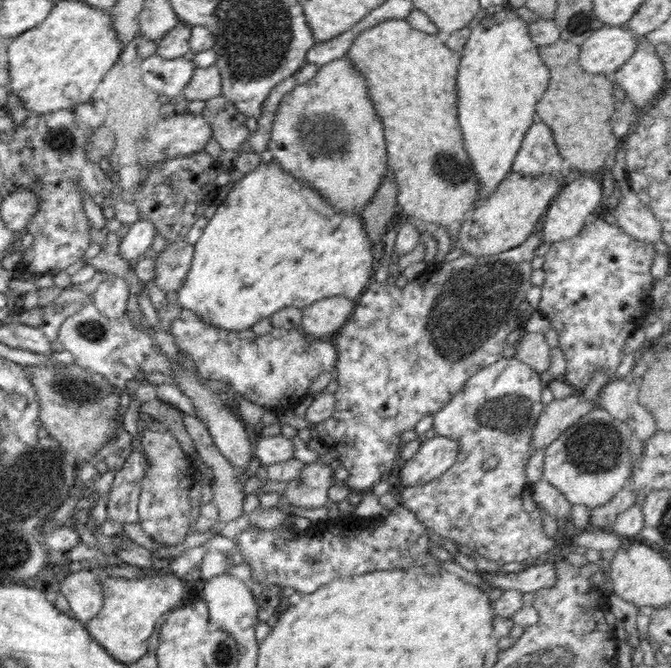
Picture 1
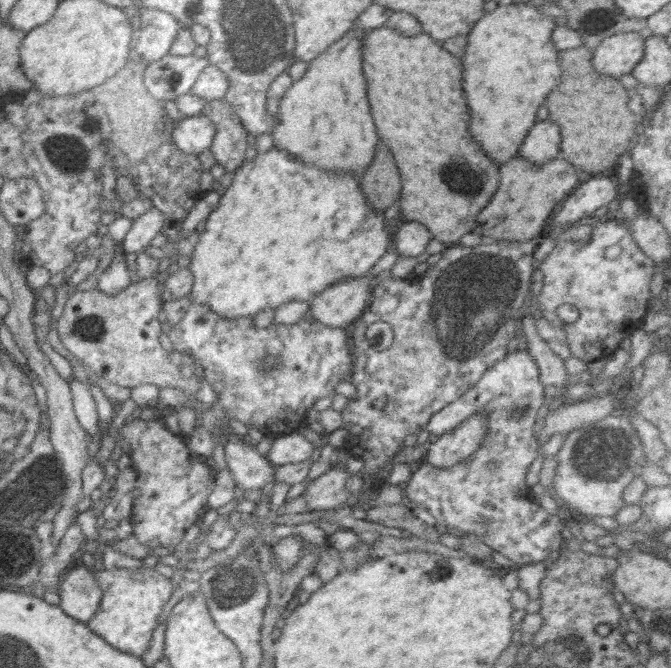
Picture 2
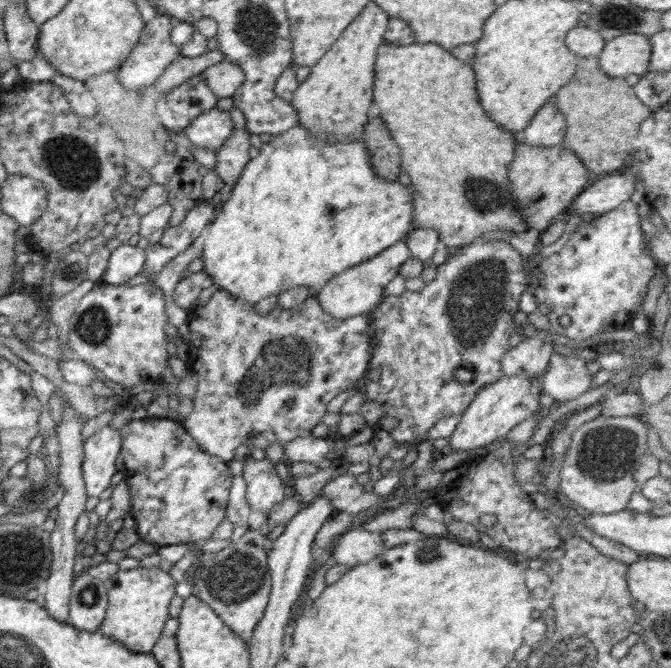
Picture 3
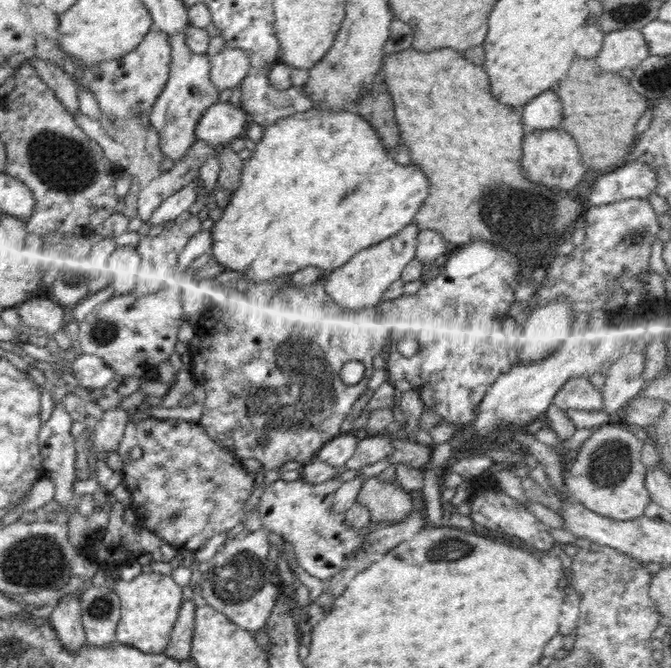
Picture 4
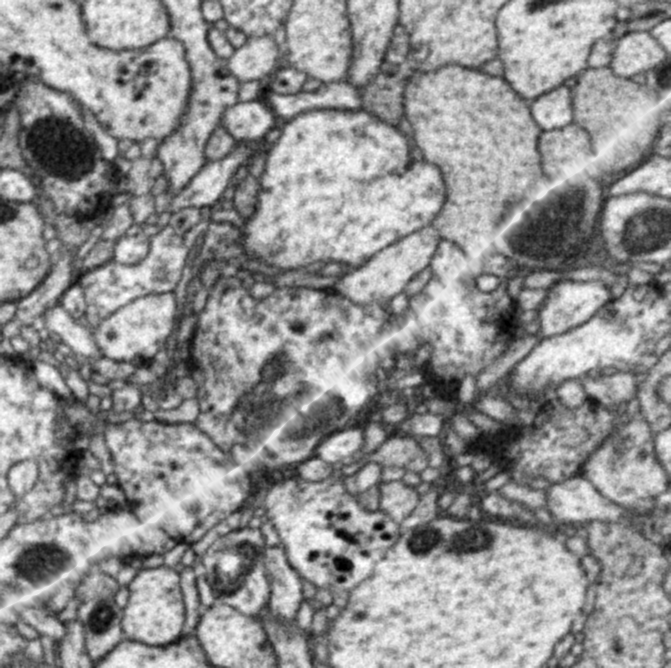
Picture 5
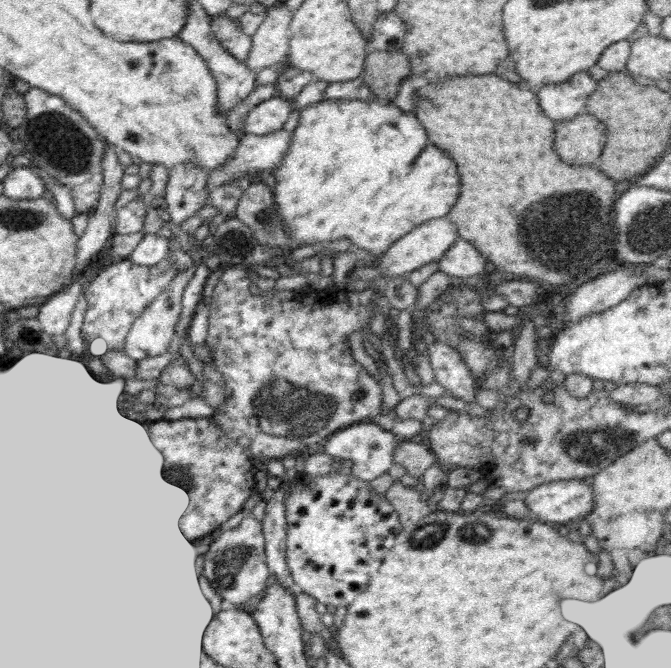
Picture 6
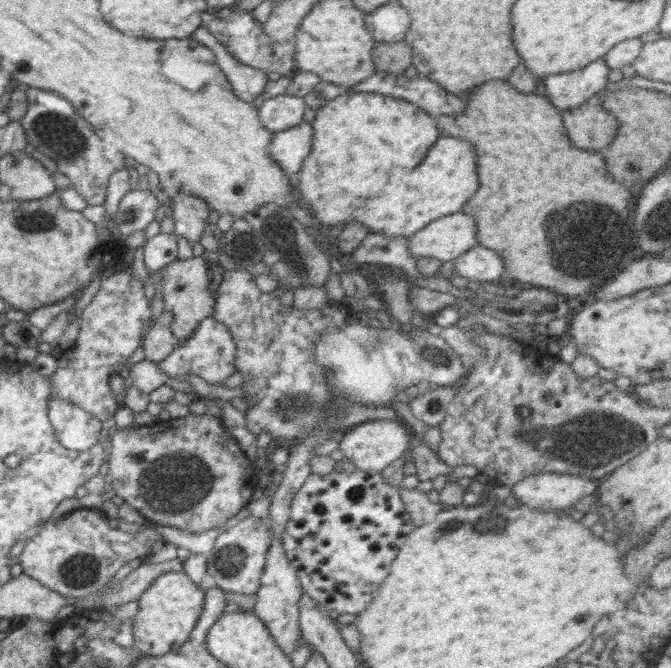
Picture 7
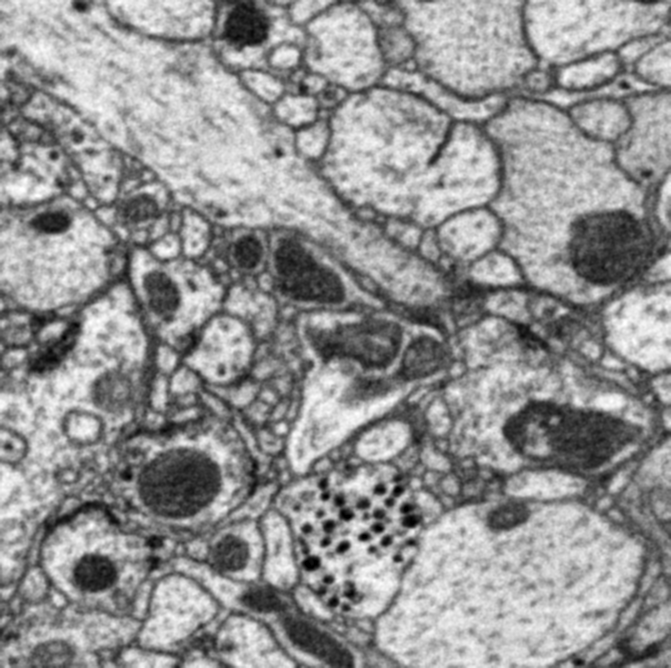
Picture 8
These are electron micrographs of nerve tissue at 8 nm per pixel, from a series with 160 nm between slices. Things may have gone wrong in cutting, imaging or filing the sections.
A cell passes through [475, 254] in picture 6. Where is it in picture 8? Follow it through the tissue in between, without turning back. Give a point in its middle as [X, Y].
[496, 270]

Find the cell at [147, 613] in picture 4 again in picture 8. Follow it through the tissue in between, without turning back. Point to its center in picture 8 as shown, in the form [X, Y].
[179, 609]

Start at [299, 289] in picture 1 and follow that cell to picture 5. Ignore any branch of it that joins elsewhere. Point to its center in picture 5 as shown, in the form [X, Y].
[325, 196]

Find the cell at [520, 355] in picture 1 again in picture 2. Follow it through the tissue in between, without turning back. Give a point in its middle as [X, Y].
[552, 368]

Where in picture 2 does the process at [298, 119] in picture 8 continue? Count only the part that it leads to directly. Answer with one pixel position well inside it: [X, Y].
[194, 135]

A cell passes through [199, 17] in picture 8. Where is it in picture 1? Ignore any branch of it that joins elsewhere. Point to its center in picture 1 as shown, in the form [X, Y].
[58, 65]

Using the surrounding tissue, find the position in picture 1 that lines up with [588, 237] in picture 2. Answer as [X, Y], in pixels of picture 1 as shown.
[591, 233]

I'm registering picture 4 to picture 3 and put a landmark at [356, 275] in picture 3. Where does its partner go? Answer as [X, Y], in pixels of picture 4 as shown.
[351, 272]

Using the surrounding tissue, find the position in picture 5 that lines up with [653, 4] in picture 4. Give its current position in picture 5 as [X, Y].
[658, 8]

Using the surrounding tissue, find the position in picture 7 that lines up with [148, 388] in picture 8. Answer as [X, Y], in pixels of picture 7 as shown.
[148, 388]

